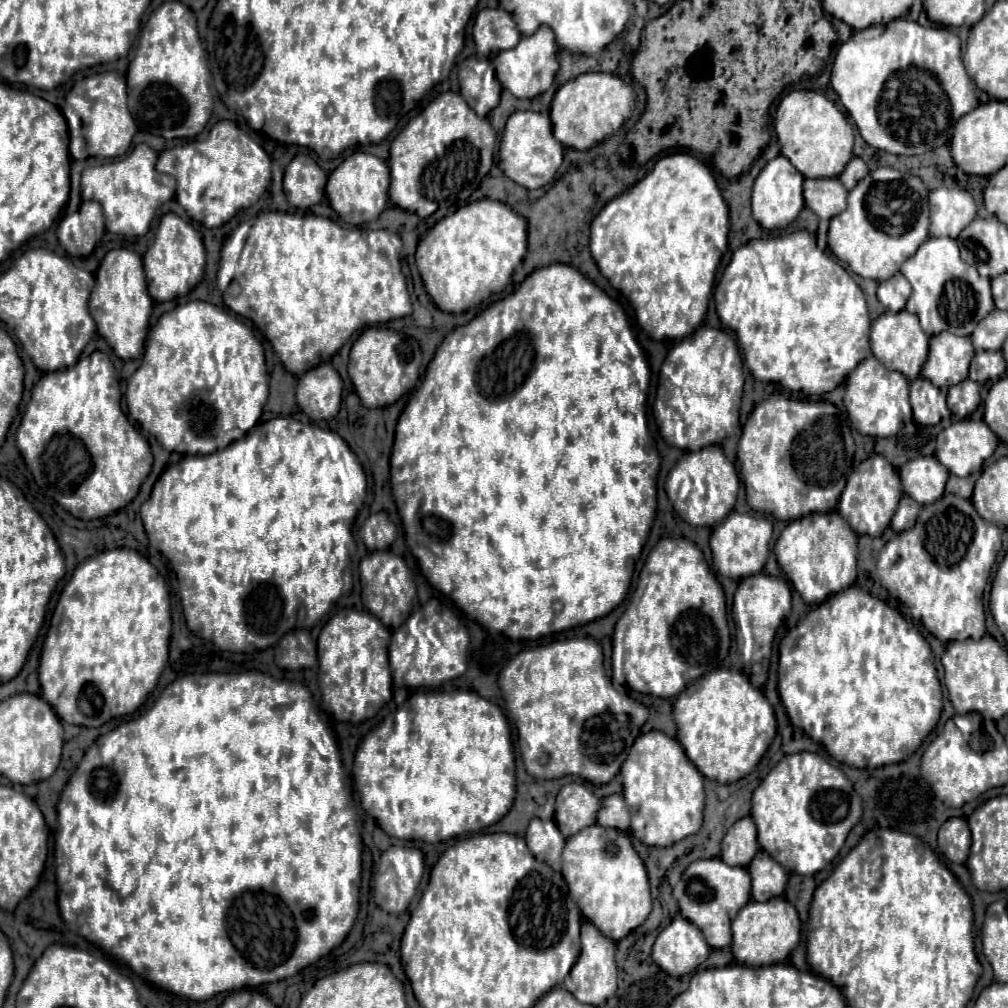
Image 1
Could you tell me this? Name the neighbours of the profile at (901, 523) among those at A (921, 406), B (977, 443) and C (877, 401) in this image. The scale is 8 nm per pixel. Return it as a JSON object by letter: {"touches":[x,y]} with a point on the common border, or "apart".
{"A":"apart","B":"apart","C":"apart"}

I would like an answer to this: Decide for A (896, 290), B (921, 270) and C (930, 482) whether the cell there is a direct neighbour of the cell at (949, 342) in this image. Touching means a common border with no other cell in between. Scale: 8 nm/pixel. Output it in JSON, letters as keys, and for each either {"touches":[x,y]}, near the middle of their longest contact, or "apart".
{"A":"apart","B":{"touches":[949,332]},"C":"apart"}

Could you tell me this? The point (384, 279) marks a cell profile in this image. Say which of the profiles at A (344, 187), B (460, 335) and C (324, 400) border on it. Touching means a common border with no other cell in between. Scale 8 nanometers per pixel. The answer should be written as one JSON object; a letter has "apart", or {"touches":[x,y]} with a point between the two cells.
{"A":{"touches":[350,225]},"B":"apart","C":{"touches":[312,368]}}

